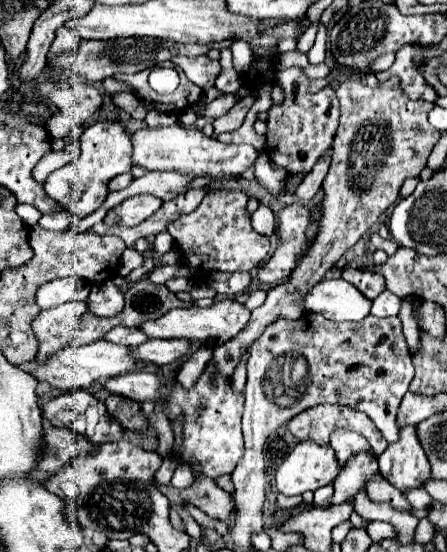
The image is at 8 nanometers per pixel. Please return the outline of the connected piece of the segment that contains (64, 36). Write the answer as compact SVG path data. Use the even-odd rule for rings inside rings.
M64 26L58 28L58 30L56 30L56 38L54 38L54 42L52 42L52 48L50 48L50 52L48 52L48 58L50 58L52 54L56 54L56 52L76 50L78 42L80 42L80 40L76 40L76 32L72 32L70 28L64 28Z

